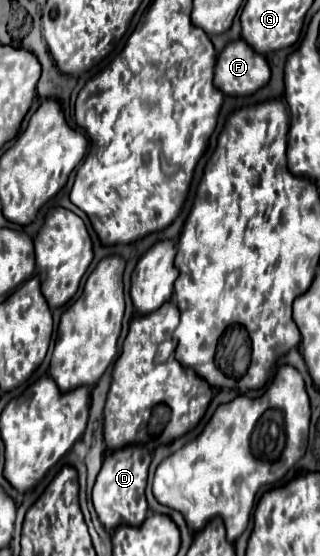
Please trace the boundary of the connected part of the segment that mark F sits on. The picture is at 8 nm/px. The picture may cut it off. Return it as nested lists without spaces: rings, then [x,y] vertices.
[[[244,39],[232,41],[218,55],[214,85],[226,95],[252,95],[270,79],[266,59]]]

